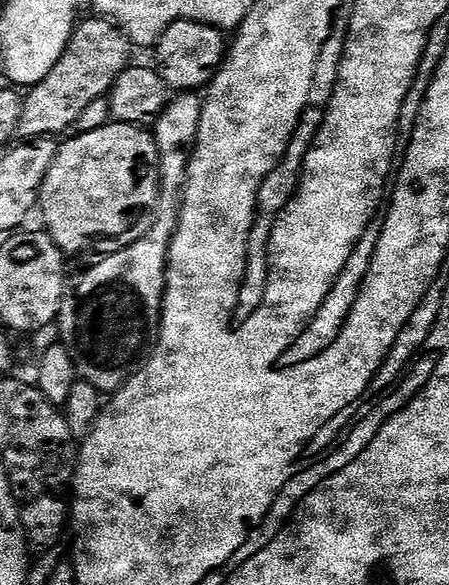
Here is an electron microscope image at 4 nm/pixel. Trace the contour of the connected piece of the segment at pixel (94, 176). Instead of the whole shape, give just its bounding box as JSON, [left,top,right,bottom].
[40,122,162,253]

